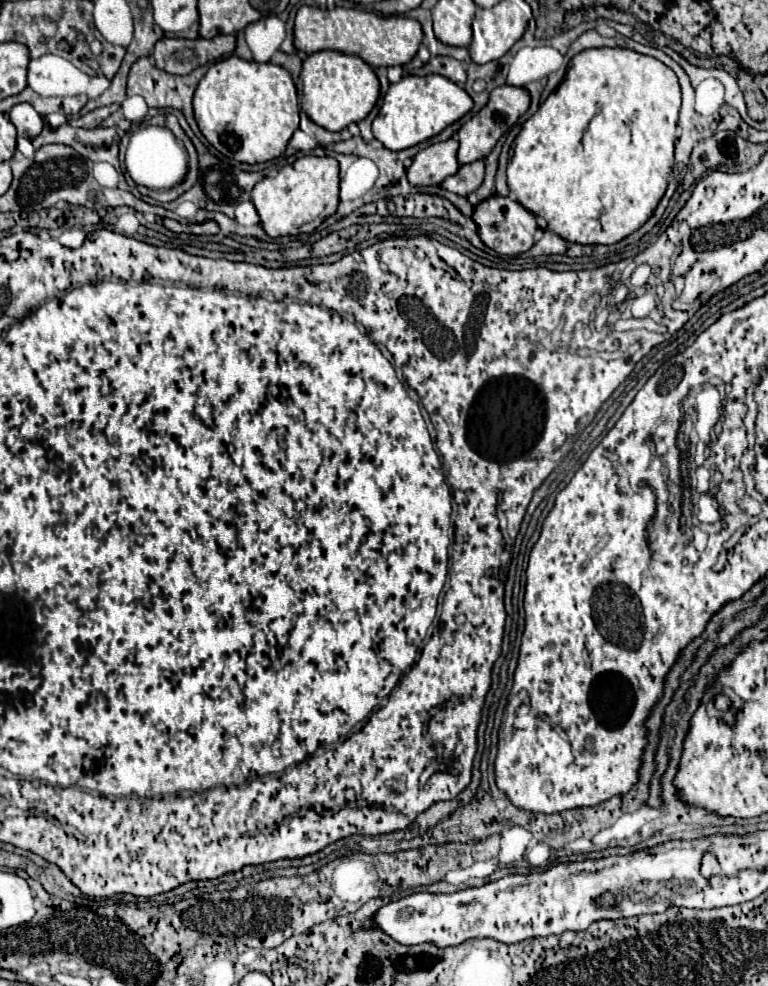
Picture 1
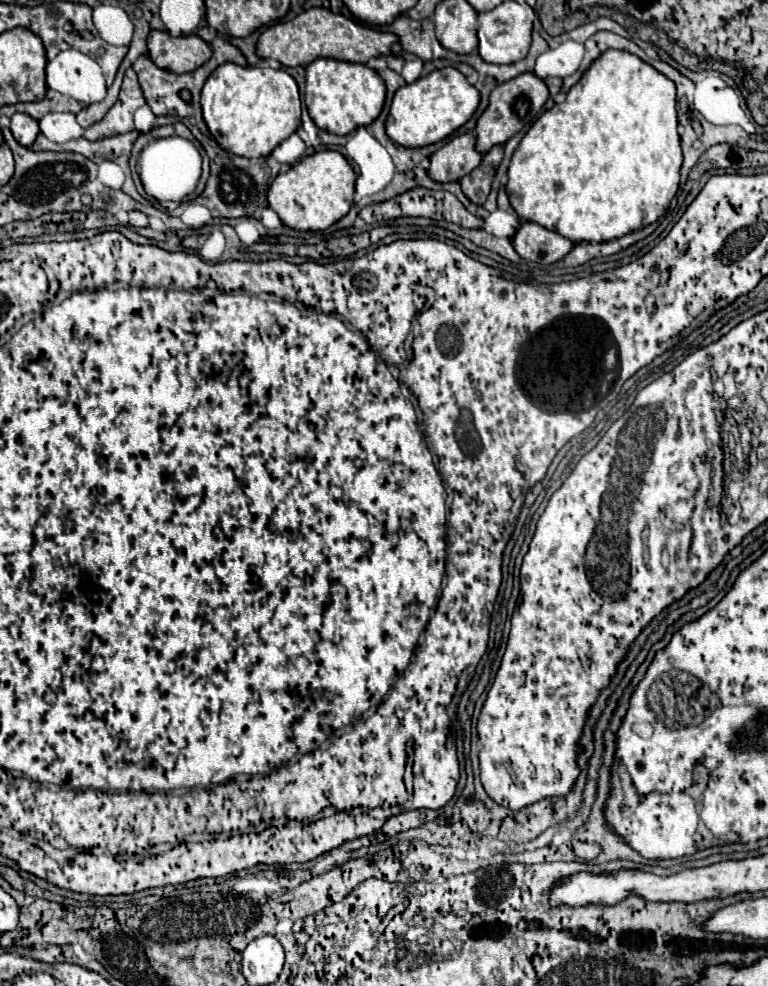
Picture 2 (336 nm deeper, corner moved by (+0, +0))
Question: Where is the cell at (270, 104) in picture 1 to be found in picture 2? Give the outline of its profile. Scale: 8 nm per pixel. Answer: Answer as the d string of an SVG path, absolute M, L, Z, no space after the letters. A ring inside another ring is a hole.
M222 64L202 88L202 112L211 135L232 154L244 158L264 158L301 125L299 88L284 70Z

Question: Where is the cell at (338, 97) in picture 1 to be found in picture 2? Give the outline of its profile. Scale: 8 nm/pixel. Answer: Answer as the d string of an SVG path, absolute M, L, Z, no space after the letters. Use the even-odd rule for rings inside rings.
M316 58L306 66L306 106L314 124L332 134L350 134L360 126L372 124L382 112L386 98L384 80L366 64Z

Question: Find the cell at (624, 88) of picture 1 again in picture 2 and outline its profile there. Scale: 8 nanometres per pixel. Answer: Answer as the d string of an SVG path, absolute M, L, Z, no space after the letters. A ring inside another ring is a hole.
M610 50L604 52L598 60L592 62L592 66L584 72L584 76L580 78L578 84L574 84L568 92L566 102L556 104L554 108L546 110L534 124L532 128L524 134L524 138L520 140L510 168L508 168L508 184L506 184L506 194L510 198L512 208L516 210L516 214L520 216L522 222L536 222L544 228L556 230L558 234L566 236L568 240L580 242L608 242L608 240L616 240L626 236L628 232L640 230L652 222L656 222L670 206L674 194L678 192L678 182L680 182L680 166L682 166L682 150L680 150L680 136L676 132L676 86L672 80L668 80L666 76L662 76L656 68L652 68L650 64L642 62L638 56L624 52L624 50Z

